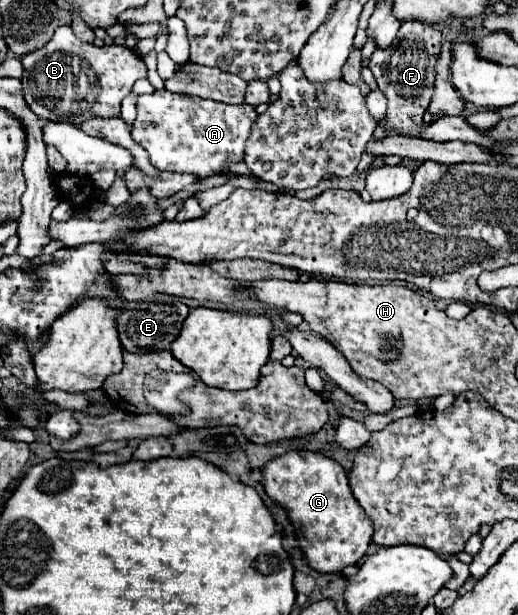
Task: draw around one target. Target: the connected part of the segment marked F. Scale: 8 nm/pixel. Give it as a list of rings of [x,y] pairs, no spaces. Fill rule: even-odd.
[[[406,21],[402,23],[390,47],[376,49],[372,53],[370,71],[374,73],[380,91],[388,99],[386,123],[390,127],[396,127],[404,133],[416,133],[422,129],[422,115],[426,113],[434,91],[434,65],[440,53],[440,43],[442,33],[434,29],[434,25],[422,21]]]

